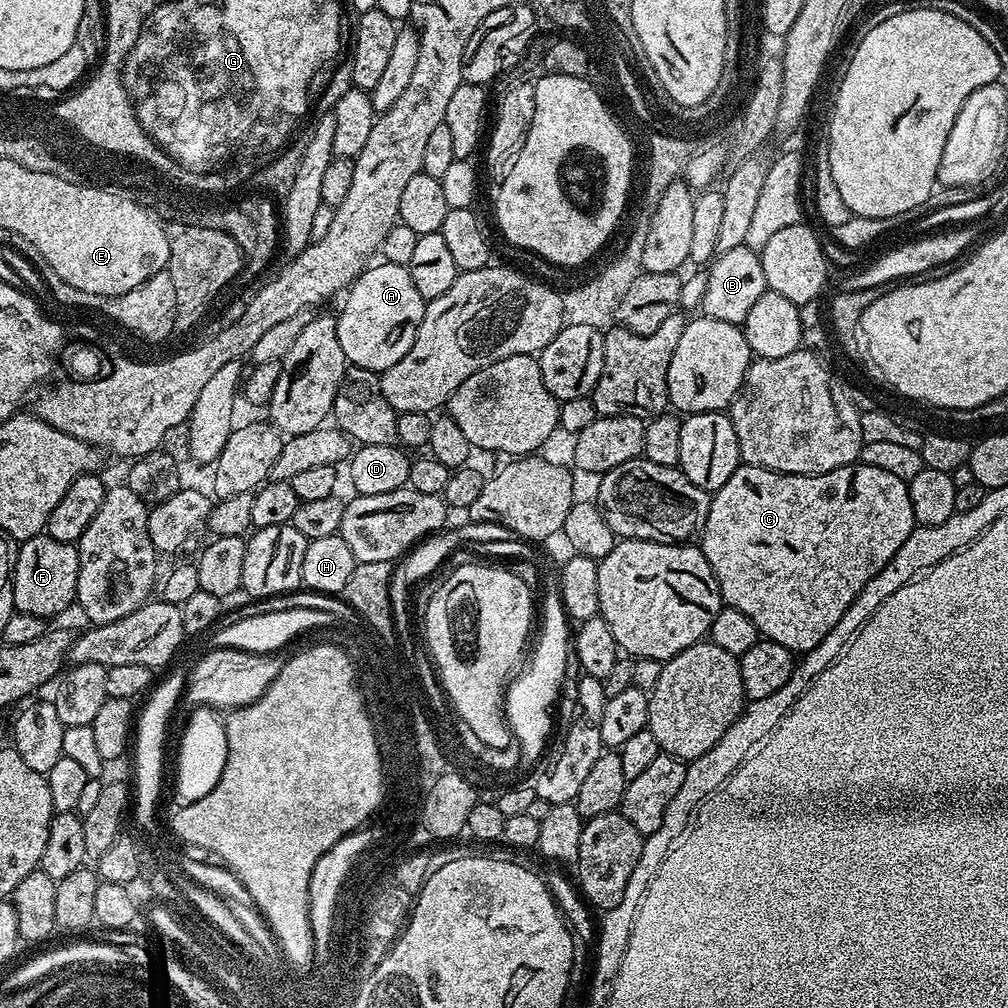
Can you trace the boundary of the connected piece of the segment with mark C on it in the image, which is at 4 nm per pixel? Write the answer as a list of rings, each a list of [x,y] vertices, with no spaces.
[[[857,462],[826,474],[799,476],[741,463],[726,478],[726,486],[711,493],[698,546],[718,578],[725,605],[742,610],[763,639],[773,640],[793,654],[803,654],[814,650],[834,630],[850,602],[894,558],[898,546],[917,526],[908,481],[894,478],[878,466]]]

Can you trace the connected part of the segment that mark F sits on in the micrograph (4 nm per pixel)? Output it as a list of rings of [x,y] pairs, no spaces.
[[[46,534],[23,541],[12,565],[12,607],[17,612],[51,618],[73,607],[80,556],[76,544],[58,542]]]

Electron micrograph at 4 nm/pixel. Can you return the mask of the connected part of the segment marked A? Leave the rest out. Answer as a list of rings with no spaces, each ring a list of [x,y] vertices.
[[[376,263],[352,281],[343,297],[344,309],[336,316],[336,325],[338,342],[349,365],[382,373],[414,346],[414,334],[418,334],[426,302],[414,287],[414,278],[410,278],[405,265]]]

